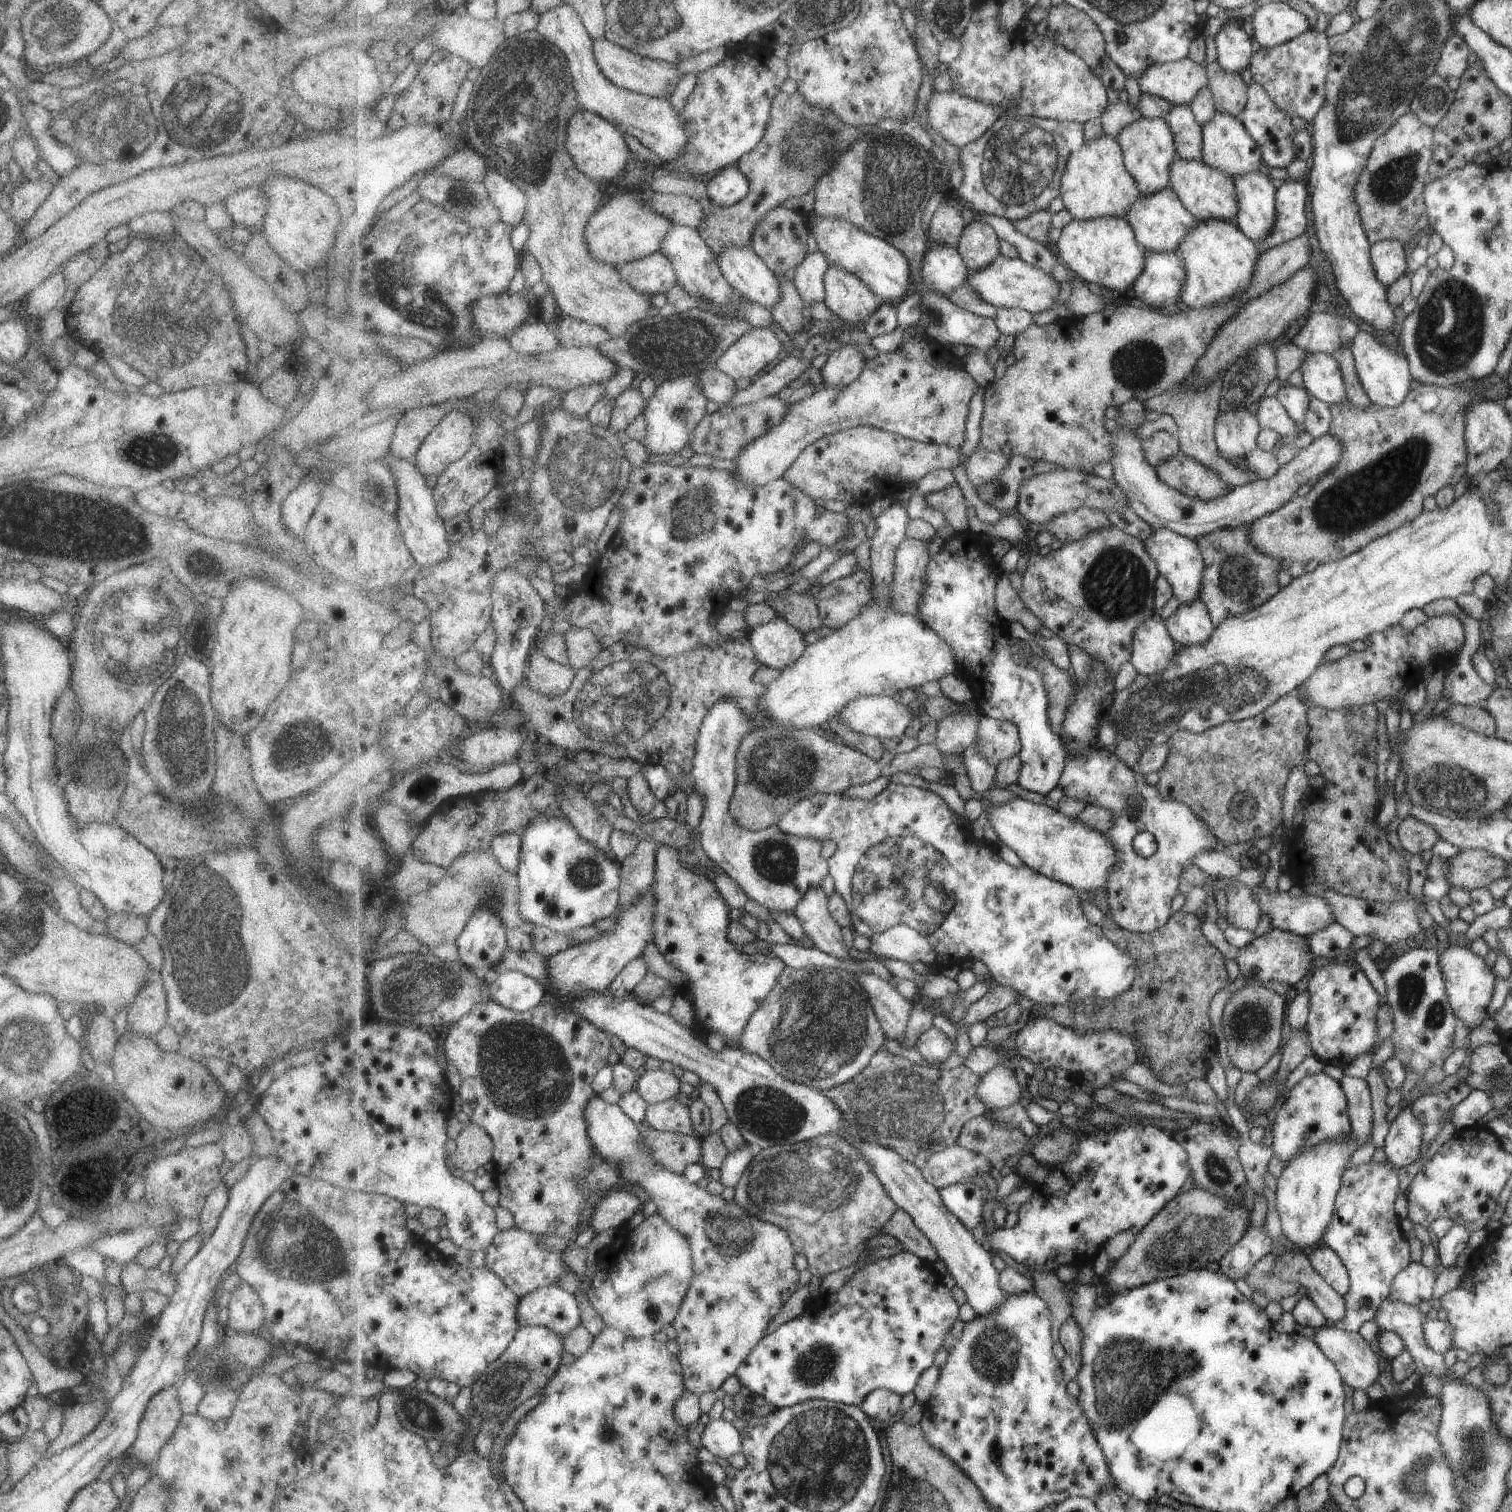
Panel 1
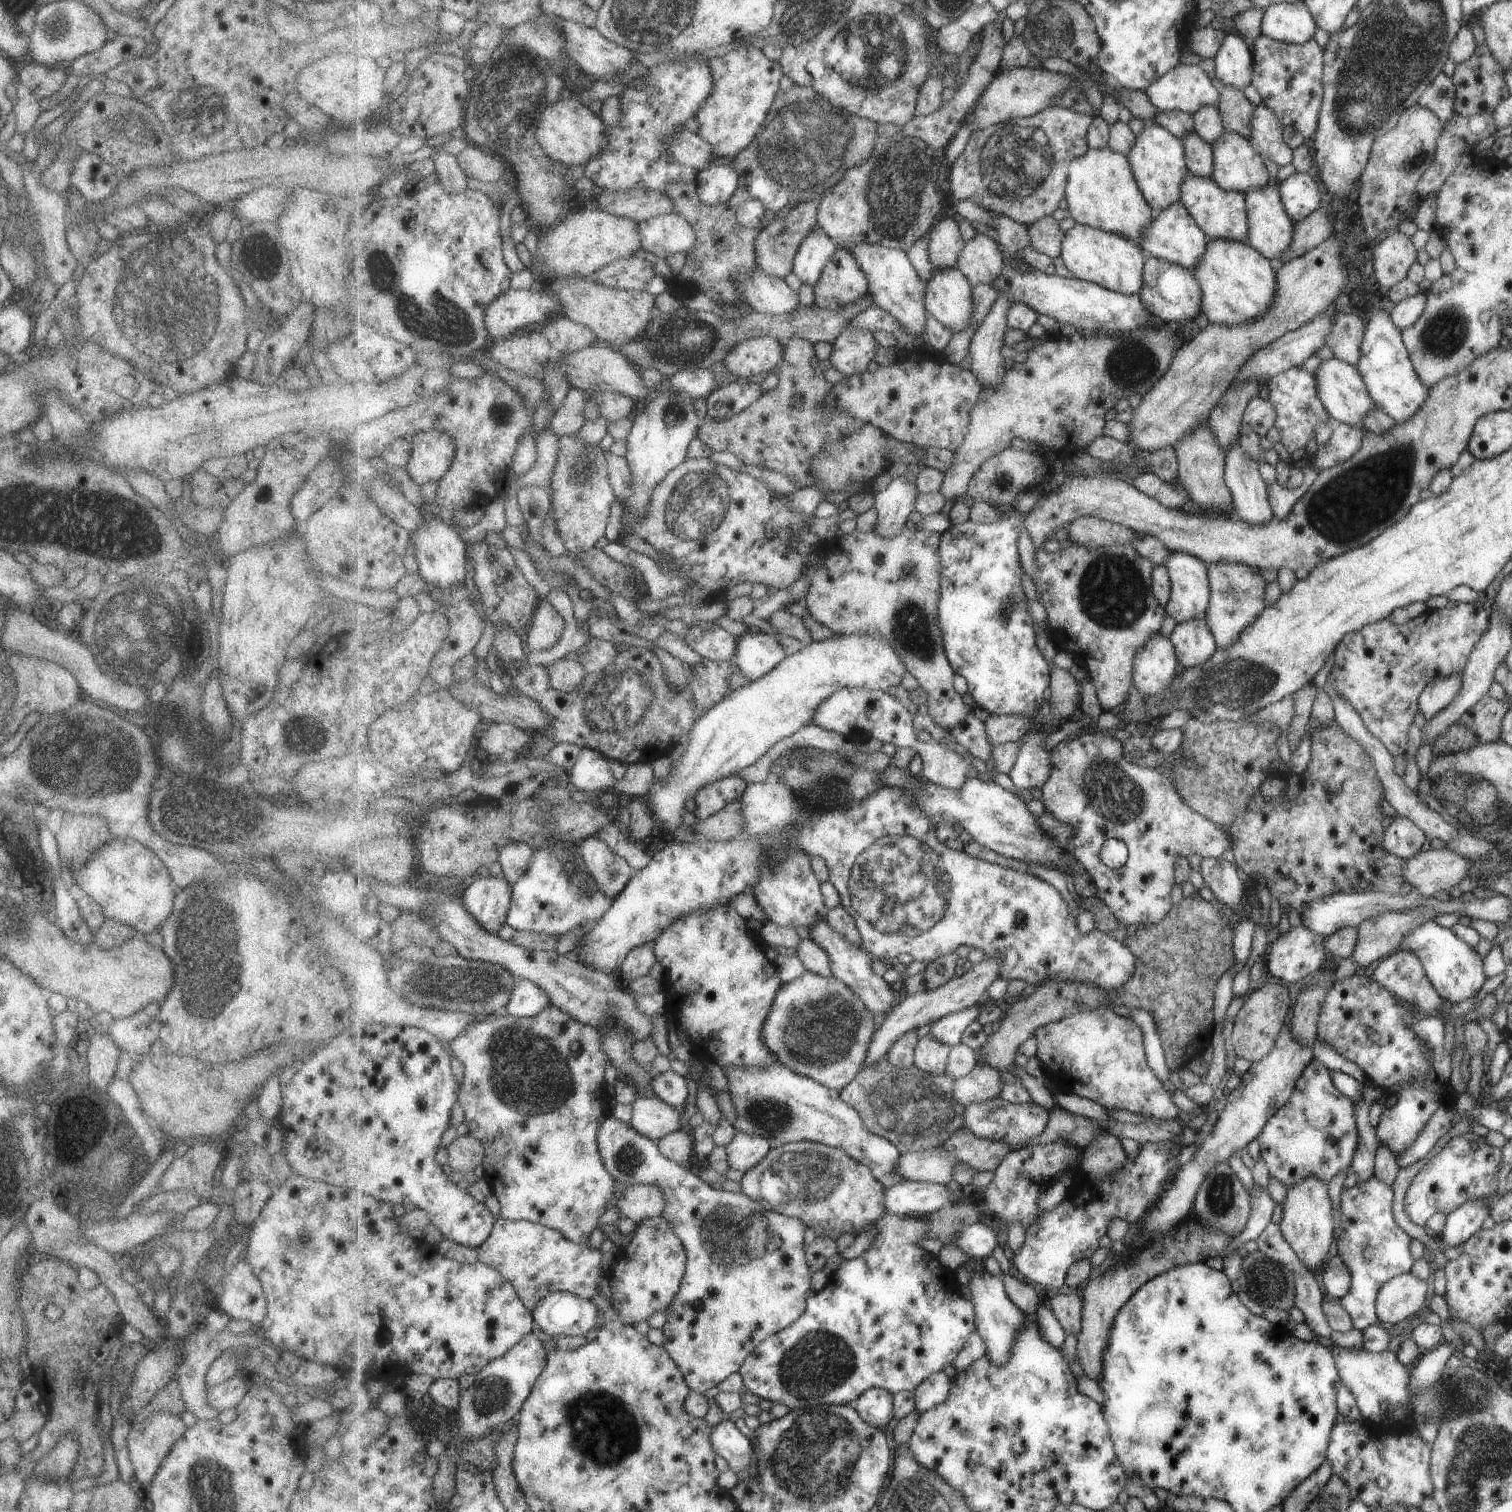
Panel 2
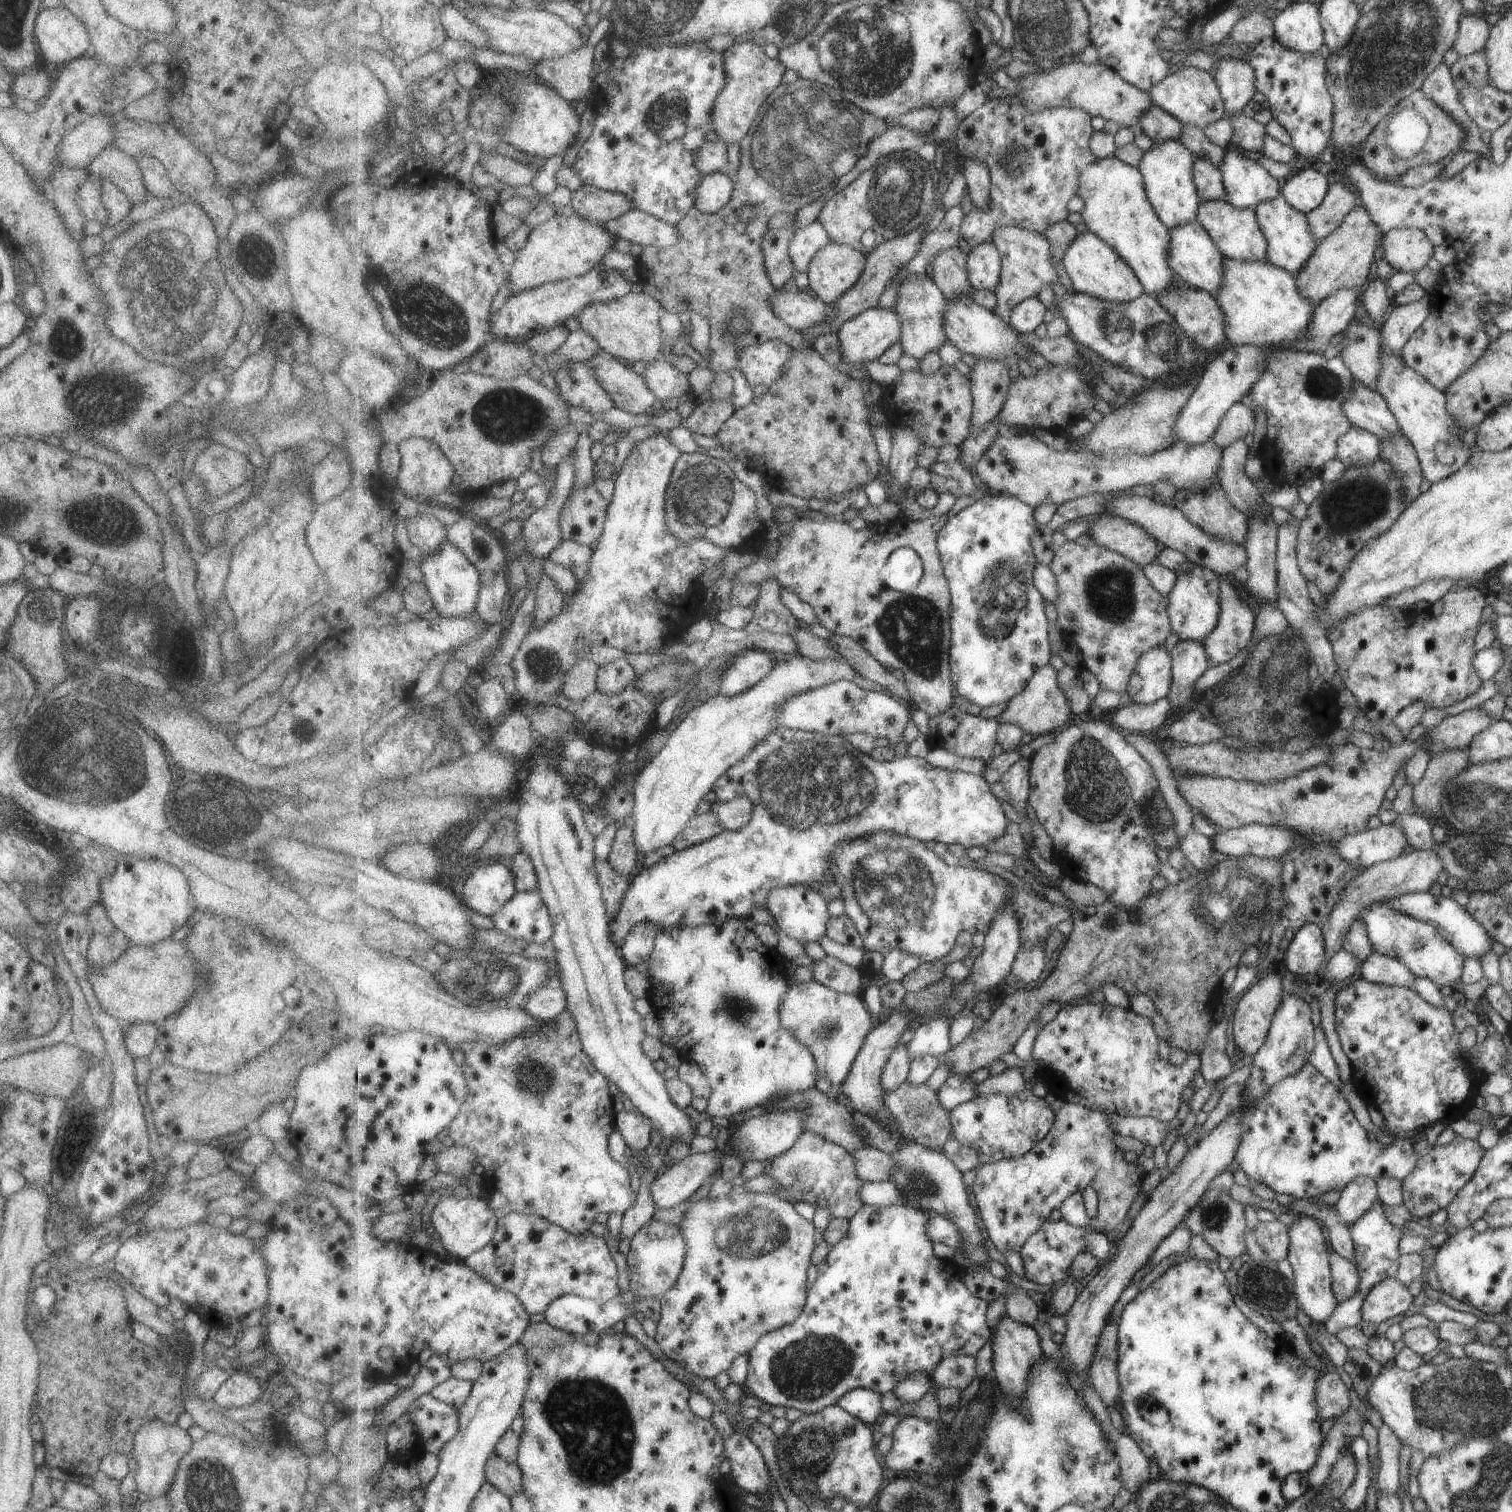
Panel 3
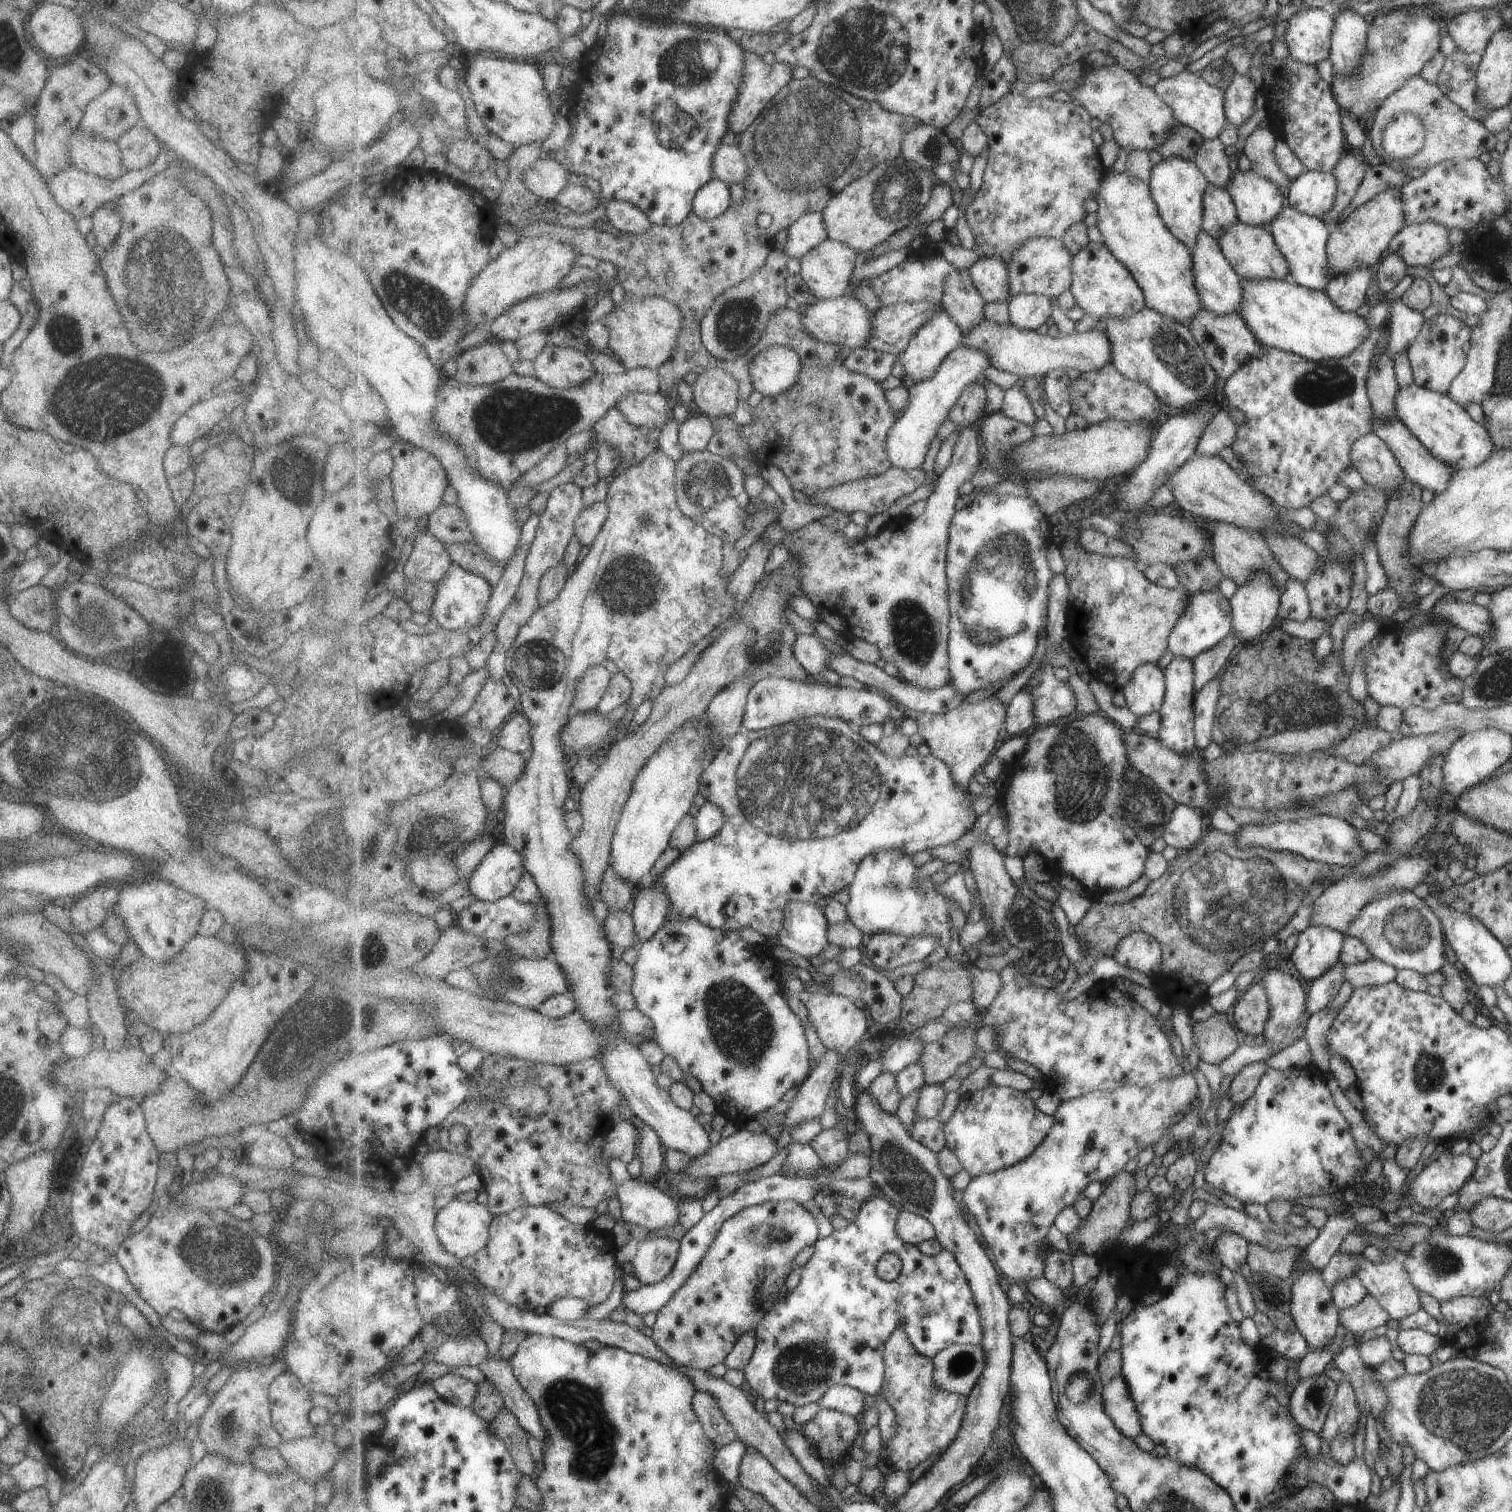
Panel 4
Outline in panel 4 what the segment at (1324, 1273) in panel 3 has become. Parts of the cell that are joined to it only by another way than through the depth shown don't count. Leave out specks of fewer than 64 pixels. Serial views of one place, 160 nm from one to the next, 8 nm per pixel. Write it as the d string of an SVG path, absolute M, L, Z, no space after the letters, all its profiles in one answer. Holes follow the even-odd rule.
M1300 1256L1296 1259L1293 1266L1295 1277L1291 1281L1292 1311L1297 1330L1312 1350L1319 1351L1325 1349L1336 1335L1337 1328L1340 1326L1340 1309L1333 1299L1333 1291L1323 1279L1323 1272L1319 1268L1311 1267L1305 1258Z

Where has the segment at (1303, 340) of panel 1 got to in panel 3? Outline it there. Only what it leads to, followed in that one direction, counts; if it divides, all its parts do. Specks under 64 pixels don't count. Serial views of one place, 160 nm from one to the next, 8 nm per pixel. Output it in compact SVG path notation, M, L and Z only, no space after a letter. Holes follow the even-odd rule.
M1352 321L1343 332L1342 360L1356 381L1375 390L1381 369L1381 331L1369 328L1360 321Z

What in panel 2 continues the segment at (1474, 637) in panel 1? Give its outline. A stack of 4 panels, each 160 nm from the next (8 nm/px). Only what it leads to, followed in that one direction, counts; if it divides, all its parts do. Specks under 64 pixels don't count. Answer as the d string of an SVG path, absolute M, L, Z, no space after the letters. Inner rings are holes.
M1452 673L1446 678L1436 678L1434 682L1429 682L1419 696L1419 710L1430 720L1441 710L1444 710L1461 689L1463 679L1460 673Z

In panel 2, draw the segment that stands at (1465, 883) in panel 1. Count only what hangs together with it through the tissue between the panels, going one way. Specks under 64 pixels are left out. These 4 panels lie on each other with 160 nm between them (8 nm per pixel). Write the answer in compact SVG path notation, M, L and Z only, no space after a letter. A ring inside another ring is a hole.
M1448 848L1432 849L1405 860L1403 877L1423 897L1432 897L1439 890L1449 891L1469 874L1469 860Z

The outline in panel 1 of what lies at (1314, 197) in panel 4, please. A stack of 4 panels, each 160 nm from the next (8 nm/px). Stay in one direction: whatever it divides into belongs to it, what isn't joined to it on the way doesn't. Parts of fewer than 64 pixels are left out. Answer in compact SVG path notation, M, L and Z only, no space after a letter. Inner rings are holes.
M1288 178L1277 192L1277 220L1257 248L1261 253L1297 239L1306 230L1306 190L1302 181Z

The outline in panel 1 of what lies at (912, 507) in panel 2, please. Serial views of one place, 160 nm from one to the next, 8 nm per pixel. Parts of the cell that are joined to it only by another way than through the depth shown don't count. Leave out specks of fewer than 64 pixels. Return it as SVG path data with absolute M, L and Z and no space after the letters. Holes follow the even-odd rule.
M899 497L896 499L898 502L893 503L890 508L885 510L879 517L876 518L878 524L878 529L871 545L871 562L872 562L872 572L875 576L875 599L869 607L866 607L860 611L860 614L856 615L856 618L850 621L848 626L841 629L836 629L830 636L815 642L814 644L809 644L807 646L806 652L797 660L790 663L783 671L780 677L775 681L768 684L768 690L766 694L761 698L761 706L759 707L766 710L768 716L776 717L776 723L784 723L789 727L796 727L799 729L805 728L818 728L821 724L828 723L834 716L840 714L850 703L859 699L860 697L867 696L883 696L892 697L898 692L908 689L918 689L920 686L924 686L926 682L932 682L932 680L942 680L945 676L950 676L950 674L956 675L961 669L959 664L959 658L955 655L955 648L950 644L950 641L943 637L936 629L933 629L928 623L926 623L919 616L910 613L899 613L896 607L893 607L893 584L895 583L895 577L897 576L897 552L902 544L903 540L906 540L906 530L910 526L910 520L912 519L909 515L909 507L902 506L899 504Z

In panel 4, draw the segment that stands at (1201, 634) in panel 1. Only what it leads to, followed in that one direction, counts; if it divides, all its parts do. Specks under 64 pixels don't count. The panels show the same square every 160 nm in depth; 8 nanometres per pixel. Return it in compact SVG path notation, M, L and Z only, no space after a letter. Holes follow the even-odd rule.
M1175 656L1164 671L1165 702L1162 703L1159 710L1161 716L1161 725L1158 731L1159 739L1164 746L1175 750L1185 757L1190 757L1191 751L1196 747L1193 711L1195 674L1192 659Z

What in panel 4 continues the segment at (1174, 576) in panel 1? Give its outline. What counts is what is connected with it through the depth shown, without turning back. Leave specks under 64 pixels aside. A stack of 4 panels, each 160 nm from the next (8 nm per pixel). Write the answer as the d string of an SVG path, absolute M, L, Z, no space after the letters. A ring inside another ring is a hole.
M1218 587L1210 590L1188 593L1187 609L1177 620L1176 626L1169 636L1169 650L1173 656L1193 659L1207 648L1220 643L1233 630L1233 613L1230 600L1226 599Z

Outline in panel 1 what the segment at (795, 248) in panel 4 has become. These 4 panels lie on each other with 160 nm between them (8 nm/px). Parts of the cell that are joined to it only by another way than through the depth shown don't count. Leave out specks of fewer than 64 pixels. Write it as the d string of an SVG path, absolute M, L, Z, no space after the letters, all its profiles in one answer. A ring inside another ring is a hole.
M822 250L810 252L807 259L797 267L794 279L798 285L806 304L806 314L812 318L810 306L815 303L824 303L827 300L826 277L833 267L829 256Z

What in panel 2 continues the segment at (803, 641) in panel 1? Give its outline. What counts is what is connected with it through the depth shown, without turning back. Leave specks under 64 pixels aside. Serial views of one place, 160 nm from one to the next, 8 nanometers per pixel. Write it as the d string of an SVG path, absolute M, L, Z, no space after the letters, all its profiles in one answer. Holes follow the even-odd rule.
M755 629L740 638L737 661L740 671L752 681L766 676L788 657L774 634Z

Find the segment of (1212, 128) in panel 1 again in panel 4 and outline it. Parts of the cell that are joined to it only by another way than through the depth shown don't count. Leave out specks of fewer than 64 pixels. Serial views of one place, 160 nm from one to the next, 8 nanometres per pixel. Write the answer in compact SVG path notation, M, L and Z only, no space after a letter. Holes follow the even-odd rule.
M1254 169L1234 171L1225 188L1237 208L1237 220L1249 225L1269 226L1284 208L1280 187Z

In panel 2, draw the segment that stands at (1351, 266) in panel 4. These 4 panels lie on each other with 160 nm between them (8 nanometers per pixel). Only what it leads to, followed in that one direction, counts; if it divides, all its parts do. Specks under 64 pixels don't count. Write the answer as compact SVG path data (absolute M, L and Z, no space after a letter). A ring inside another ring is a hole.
M1332 236L1324 243L1319 244L1312 251L1297 259L1290 259L1287 263L1277 266L1277 295L1273 305L1260 318L1256 317L1247 323L1226 324L1209 323L1197 336L1182 346L1175 354L1175 358L1166 374L1159 381L1152 392L1145 395L1145 400L1140 408L1134 410L1134 416L1130 423L1132 439L1128 443L1134 443L1137 449L1153 451L1162 447L1175 446L1179 440L1192 429L1206 423L1221 396L1225 394L1232 380L1237 376L1243 365L1258 351L1268 347L1281 336L1300 328L1308 320L1312 320L1316 314L1324 312L1330 302L1342 292L1344 286L1348 286L1348 272L1340 260L1340 248L1344 248L1340 238Z

